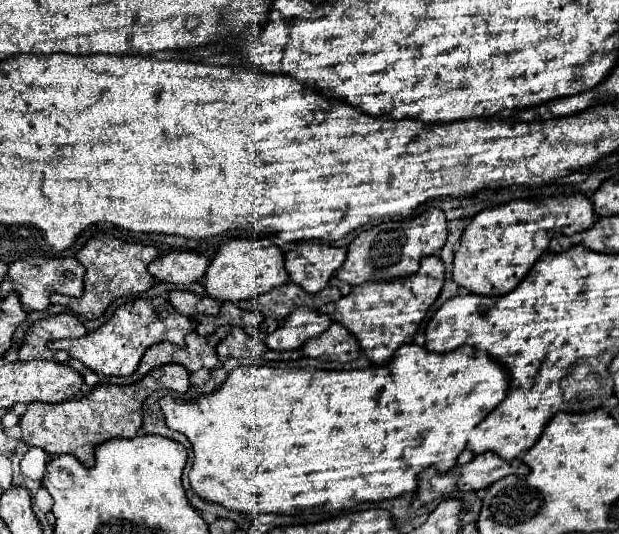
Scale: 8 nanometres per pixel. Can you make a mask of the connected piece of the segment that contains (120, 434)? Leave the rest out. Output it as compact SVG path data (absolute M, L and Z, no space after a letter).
M166 364L148 372L140 382L132 386L100 384L88 396L80 400L66 400L60 404L34 402L26 408L20 428L22 440L30 446L40 446L50 454L74 454L86 468L94 466L94 450L112 438L134 438L142 426L142 406L146 398L156 390L190 390L190 372L180 364Z

